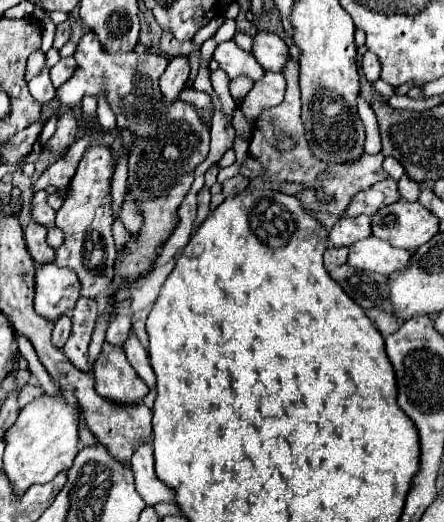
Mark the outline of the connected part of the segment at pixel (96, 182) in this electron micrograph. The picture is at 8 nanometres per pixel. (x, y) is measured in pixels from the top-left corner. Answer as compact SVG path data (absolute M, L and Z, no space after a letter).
M90 146L84 152L78 170L70 182L68 198L56 212L56 226L64 230L64 242L56 250L56 266L74 270L82 282L82 296L88 298L96 298L102 290L106 290L112 284L114 278L116 246L112 238L112 210L110 210L112 172L114 168L110 150L104 146Z

